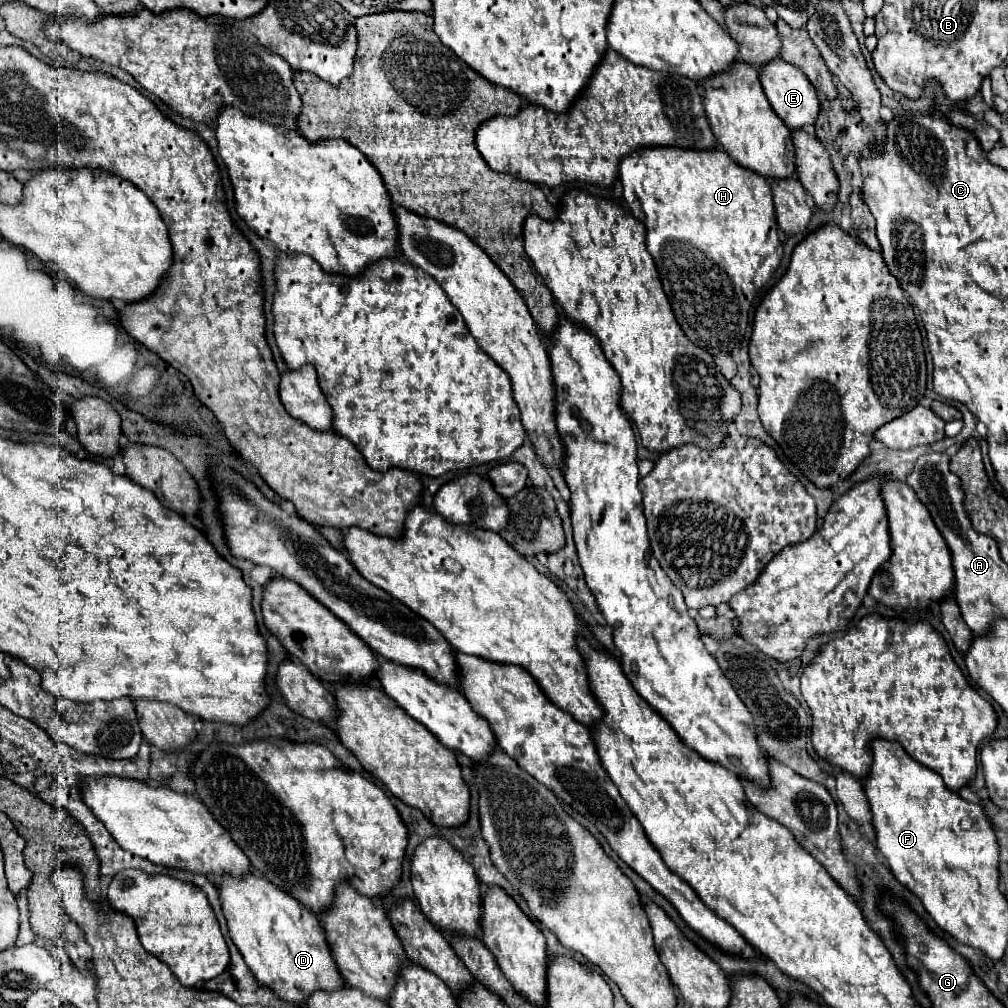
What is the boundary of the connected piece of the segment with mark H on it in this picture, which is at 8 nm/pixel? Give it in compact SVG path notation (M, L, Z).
M639 147L625 155L619 165L623 197L629 211L647 229L647 249L657 265L679 327L691 343L711 355L731 353L747 333L753 297L769 281L783 255L769 181L755 175L755 171L739 167L721 147L709 151Z

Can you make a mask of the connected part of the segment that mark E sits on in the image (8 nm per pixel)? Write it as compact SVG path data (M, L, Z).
M773 59L771 67L763 67L763 71L759 71L759 77L761 77L763 91L773 107L773 111L783 119L783 123L789 129L797 129L797 127L815 123L817 113L819 113L819 99L817 99L817 93L815 93L815 87L811 85L811 81L797 67L791 67L791 63L783 61L783 59Z

